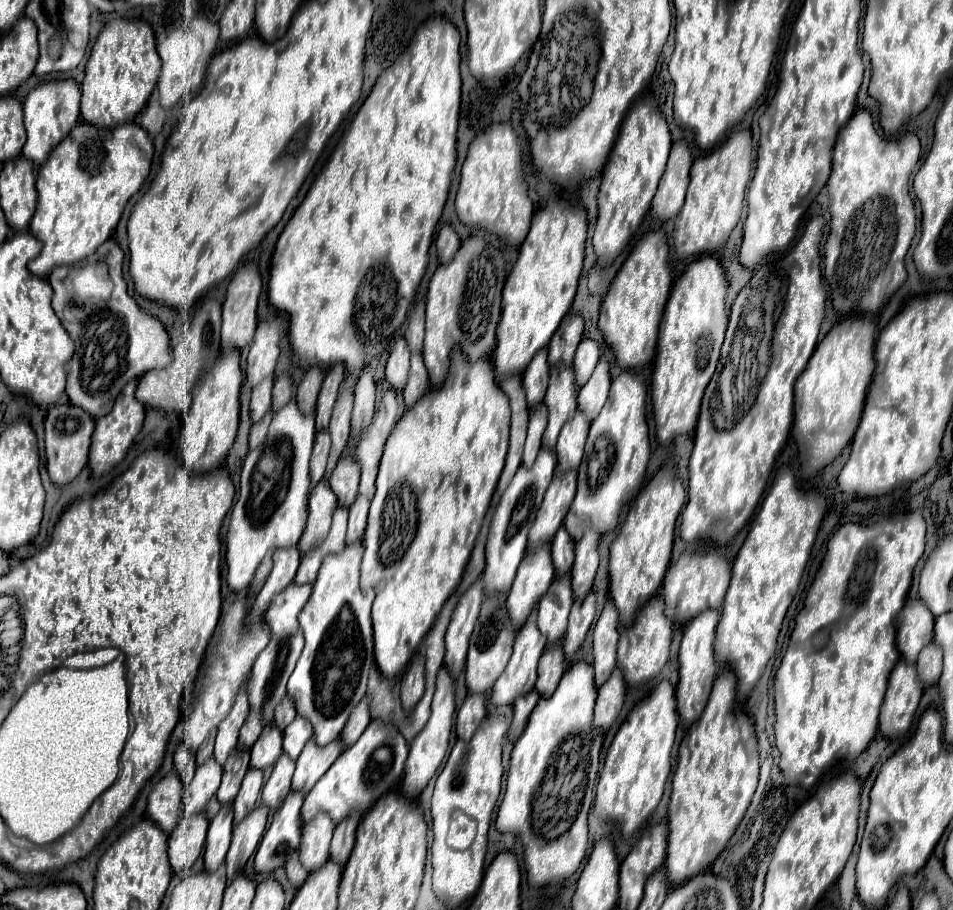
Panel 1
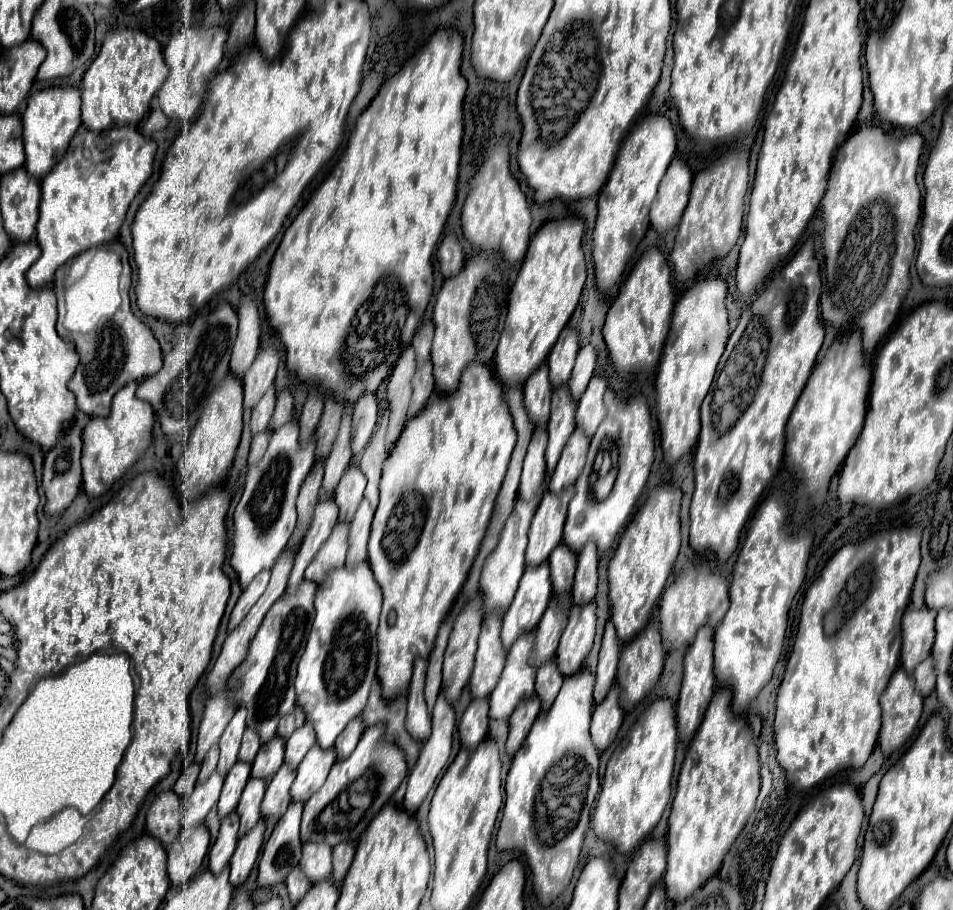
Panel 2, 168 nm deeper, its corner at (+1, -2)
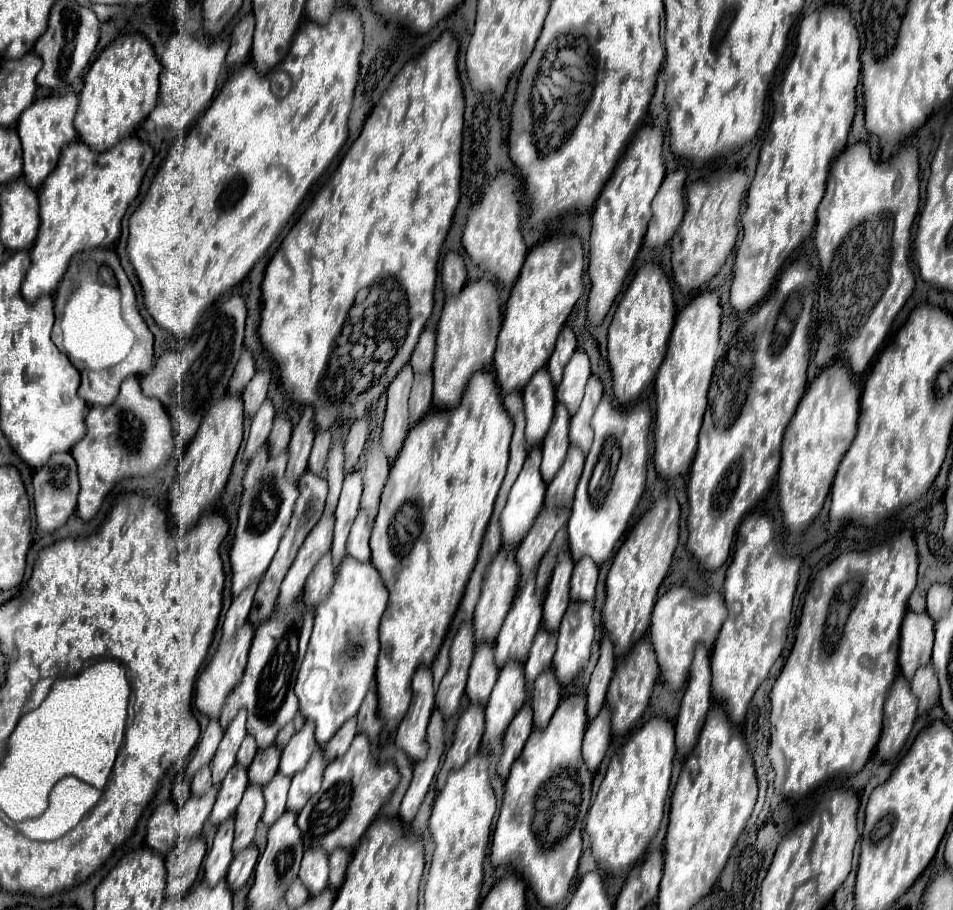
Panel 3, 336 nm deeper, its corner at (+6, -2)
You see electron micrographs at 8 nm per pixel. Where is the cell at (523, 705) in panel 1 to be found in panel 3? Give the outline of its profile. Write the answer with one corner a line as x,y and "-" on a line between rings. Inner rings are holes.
525,703
521,707
521,711
513,717
513,721
503,737
503,753
501,753
499,763
497,763
497,775
501,779
507,779
511,765
521,755
531,731
533,731
533,709
529,703

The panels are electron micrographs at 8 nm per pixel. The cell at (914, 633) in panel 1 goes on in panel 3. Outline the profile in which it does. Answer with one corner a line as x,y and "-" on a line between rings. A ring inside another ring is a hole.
909,611
901,625
899,665
905,679
913,679
913,673
931,661
931,649
935,639
935,621
927,613

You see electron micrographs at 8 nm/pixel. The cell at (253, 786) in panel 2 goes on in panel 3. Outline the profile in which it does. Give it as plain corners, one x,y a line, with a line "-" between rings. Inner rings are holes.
249,785
235,813
235,843
233,851
243,851
253,843
257,823
263,813
263,787

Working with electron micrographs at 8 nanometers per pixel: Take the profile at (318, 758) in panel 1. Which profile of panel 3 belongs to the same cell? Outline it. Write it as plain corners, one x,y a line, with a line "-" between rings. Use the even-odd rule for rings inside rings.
317,747
317,753
313,753
309,765
301,773
297,773
291,781
289,801
287,801
289,811
299,813
305,807
305,803
309,801
309,797
313,797
317,793
317,789
321,787
325,767
327,767
327,761
323,757
323,749

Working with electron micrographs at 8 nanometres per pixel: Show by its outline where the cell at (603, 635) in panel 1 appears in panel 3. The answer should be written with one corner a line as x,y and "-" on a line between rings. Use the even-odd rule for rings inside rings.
603,637
601,657
597,661
597,667
593,669
593,675
591,675
591,681
587,687
587,717
589,717
589,721
593,721
593,717
597,717
597,713
605,705
605,693
607,693
609,681
613,677
613,665
615,665
613,643
609,637

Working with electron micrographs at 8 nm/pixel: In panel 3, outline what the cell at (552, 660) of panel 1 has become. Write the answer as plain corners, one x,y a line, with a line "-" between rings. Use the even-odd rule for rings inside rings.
547,669
545,673
541,673
541,677
537,677
535,687
533,687
533,711
535,711
535,727
537,729
545,729
559,705
561,699
561,687
555,679
553,669

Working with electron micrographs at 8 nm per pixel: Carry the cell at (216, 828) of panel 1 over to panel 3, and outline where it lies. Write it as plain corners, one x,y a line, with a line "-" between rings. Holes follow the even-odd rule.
233,819
219,825
213,847
205,859
205,881
209,887
215,887
219,879
227,875
227,869
233,861

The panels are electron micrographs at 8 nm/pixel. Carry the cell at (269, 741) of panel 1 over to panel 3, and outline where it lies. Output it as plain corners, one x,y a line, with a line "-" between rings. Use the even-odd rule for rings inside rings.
271,745
269,749
257,751
257,757
253,759
251,767
249,767
249,783
253,785
267,785
279,767
279,757
281,757
281,749
277,745

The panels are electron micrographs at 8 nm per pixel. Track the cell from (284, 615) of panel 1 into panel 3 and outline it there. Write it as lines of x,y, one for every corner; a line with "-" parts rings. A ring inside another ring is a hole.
303,599
285,613
285,617
277,617
277,611
257,627
253,645
249,651
249,661
245,675
237,689
227,697
227,703
221,713
221,727
227,729
233,717
239,713
241,707
247,709
247,731
257,739
259,749
267,749
275,743
275,737
283,725
287,725
295,713
299,711
299,701
293,693
299,667
303,663
309,637
313,629
313,611
305,607

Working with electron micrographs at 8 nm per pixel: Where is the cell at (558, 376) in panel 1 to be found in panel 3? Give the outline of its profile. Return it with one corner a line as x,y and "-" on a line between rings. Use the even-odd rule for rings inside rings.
557,405
555,409
555,417
553,417
553,425
549,427
549,433
543,441
543,463
541,463
541,475
543,481
549,483
555,473
559,471
559,467
565,461
567,449
569,449
569,413
565,409
565,405

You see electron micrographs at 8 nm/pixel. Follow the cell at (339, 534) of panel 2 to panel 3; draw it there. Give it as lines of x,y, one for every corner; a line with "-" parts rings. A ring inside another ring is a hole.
327,553
313,569
313,573
309,575
307,583
305,583
305,593
303,593
303,601
309,607
317,607
321,601
325,601
325,597
331,593
331,587
335,583
335,569
331,565
331,555

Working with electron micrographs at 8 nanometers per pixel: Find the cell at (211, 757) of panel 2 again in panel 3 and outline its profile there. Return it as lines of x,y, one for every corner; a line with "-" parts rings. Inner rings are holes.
205,765
205,769
199,769
197,775
193,777
193,781
191,781
191,791
193,791
195,797
201,797
201,795
207,793
211,787
213,787
213,783
211,783
211,769
209,769
209,765

